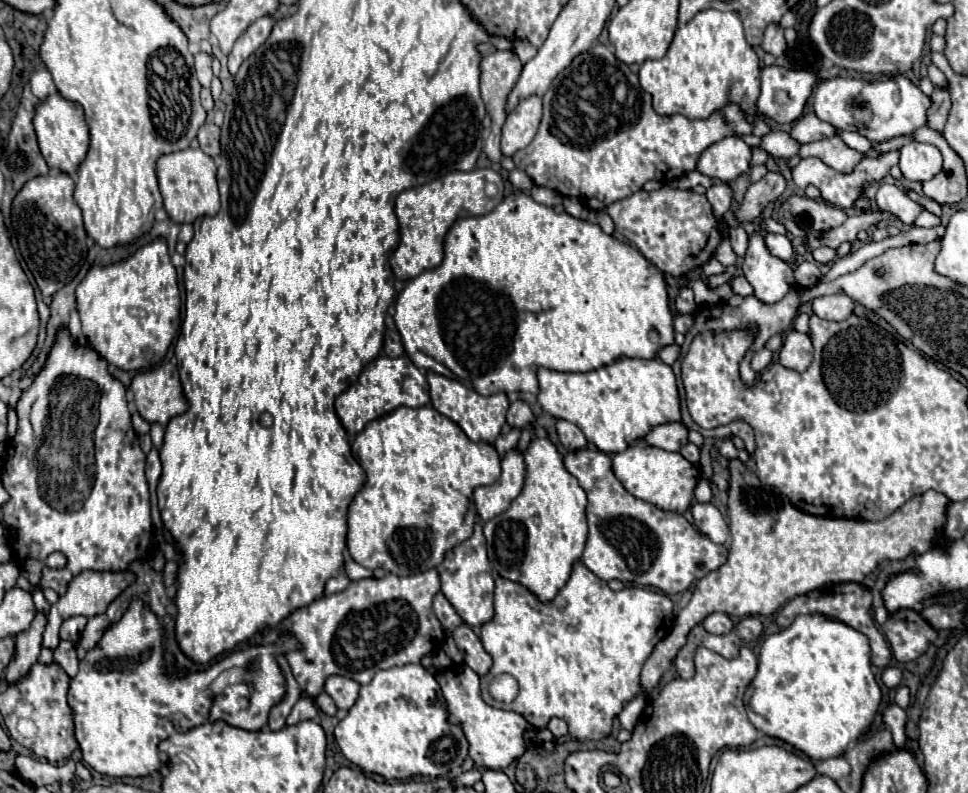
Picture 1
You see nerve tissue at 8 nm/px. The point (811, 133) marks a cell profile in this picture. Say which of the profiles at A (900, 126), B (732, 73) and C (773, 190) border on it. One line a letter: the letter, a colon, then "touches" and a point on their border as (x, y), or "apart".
A: touches (825, 120)
B: apart
C: apart

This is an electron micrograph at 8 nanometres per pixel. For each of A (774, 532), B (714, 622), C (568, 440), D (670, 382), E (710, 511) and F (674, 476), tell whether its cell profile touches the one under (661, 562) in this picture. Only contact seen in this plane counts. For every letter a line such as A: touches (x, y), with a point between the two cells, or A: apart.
A: touches (714, 569)
B: apart
C: touches (576, 449)
D: touches (600, 450)
E: touches (705, 534)
F: touches (637, 496)

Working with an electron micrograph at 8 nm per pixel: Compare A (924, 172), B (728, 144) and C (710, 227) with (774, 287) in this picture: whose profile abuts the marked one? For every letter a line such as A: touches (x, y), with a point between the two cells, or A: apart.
A: apart
B: apart
C: apart

